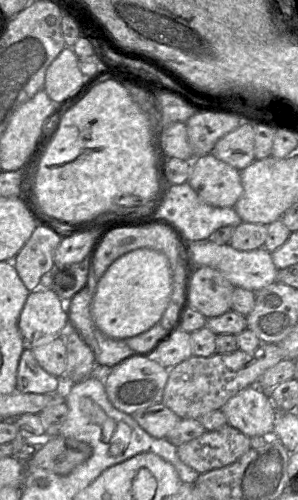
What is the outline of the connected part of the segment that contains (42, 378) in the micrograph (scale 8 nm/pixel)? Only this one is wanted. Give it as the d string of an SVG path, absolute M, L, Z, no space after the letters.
M26 346L18 364L16 391L45 394L59 392L63 387L62 378L46 372L35 359L31 346Z

